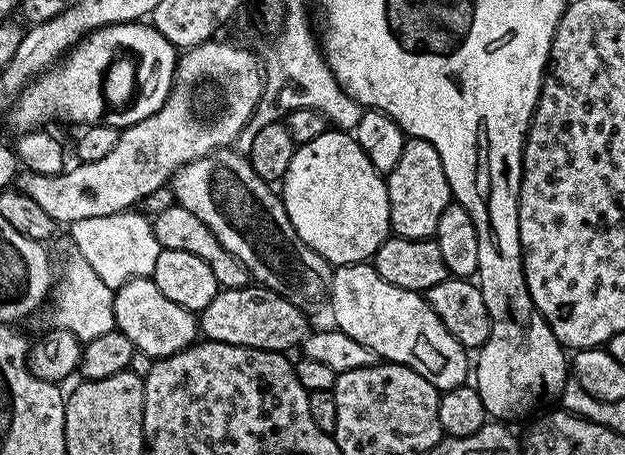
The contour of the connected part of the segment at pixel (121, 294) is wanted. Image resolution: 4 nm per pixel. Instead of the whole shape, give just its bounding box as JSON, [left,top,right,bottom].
[114,277,199,359]

